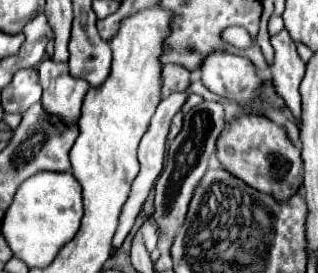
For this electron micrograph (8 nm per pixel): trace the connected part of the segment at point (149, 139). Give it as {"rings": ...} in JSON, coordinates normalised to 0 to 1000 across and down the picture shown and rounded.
{"rings":[[[541,341],[541,348],[528,348],[522,363],[509,363],[503,385],[491,392],[491,414],[484,414],[484,429],[478,429],[478,443],[472,443],[472,465],[465,465],[465,480],[459,480],[459,495],[447,502],[440,538],[434,538],[440,634],[428,641],[428,656],[421,656],[421,670],[415,670],[409,722],[403,722],[403,736],[396,736],[390,758],[384,758],[377,824],[371,824],[371,846],[365,846],[365,861],[358,861],[358,905],[377,905],[384,883],[396,875],[396,861],[409,853],[409,839],[415,839],[415,824],[421,824],[421,810],[428,810],[428,795],[434,795],[434,780],[440,780],[440,766],[447,766],[447,751],[453,751],[465,707],[472,707],[472,692],[484,685],[491,648],[497,648],[503,626],[509,626],[509,597],[516,597],[516,568],[522,568],[522,502],[528,502],[528,465],[535,465],[541,429],[547,429],[547,421],[572,399],[572,385],[585,377],[585,355],[591,355],[591,341]]]}

